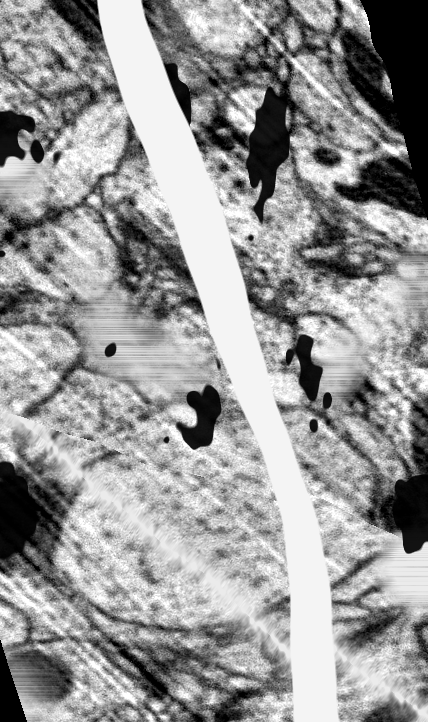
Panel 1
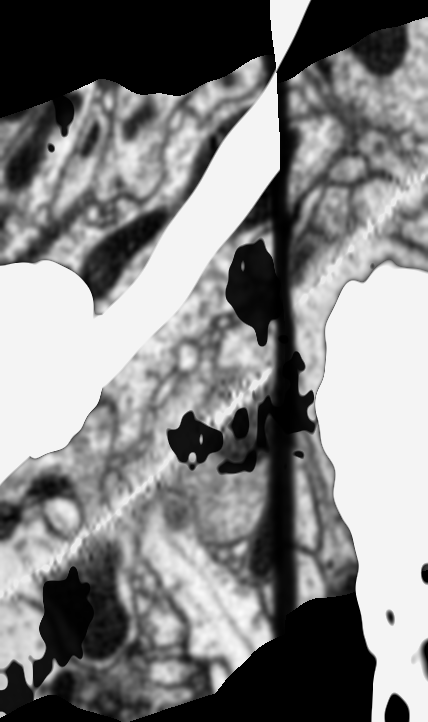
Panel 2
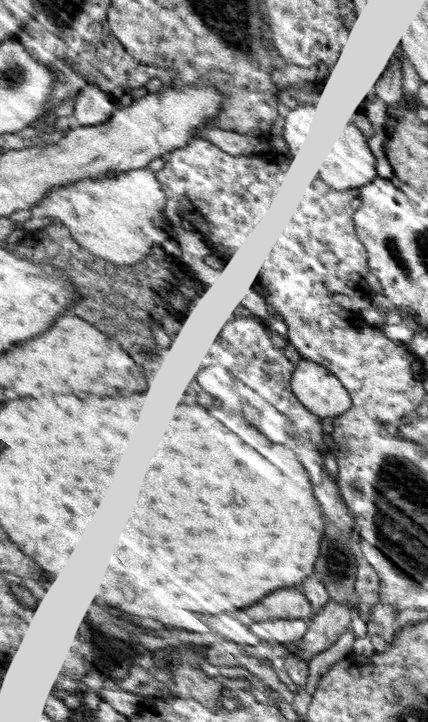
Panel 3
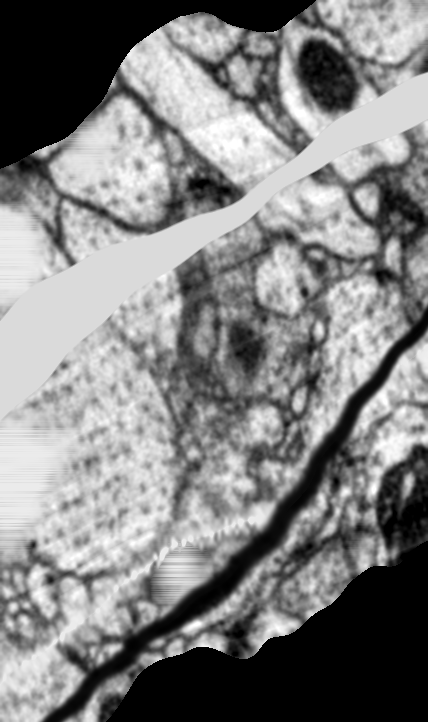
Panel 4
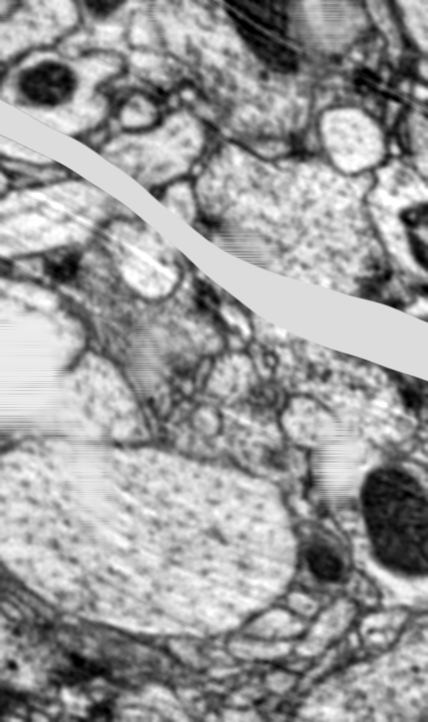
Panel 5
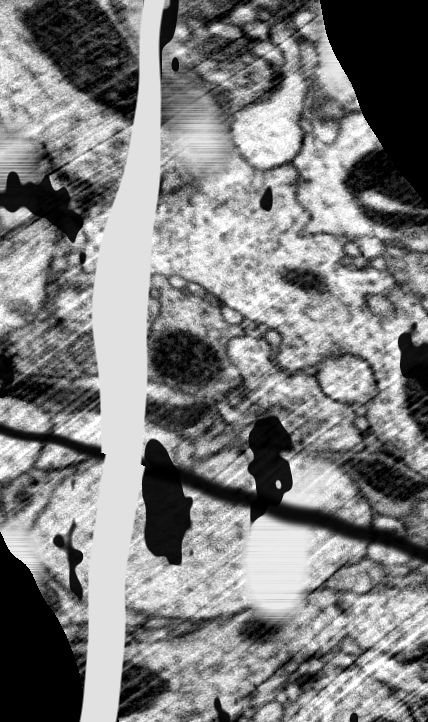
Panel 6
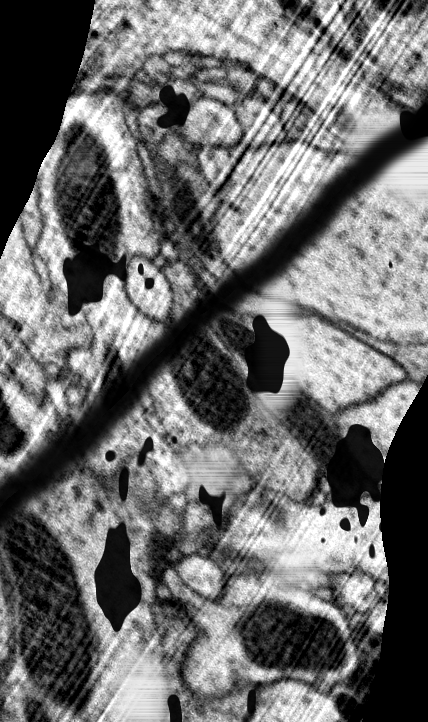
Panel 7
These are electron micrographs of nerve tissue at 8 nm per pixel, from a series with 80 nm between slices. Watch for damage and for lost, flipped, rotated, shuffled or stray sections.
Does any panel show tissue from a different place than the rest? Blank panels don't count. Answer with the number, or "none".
none

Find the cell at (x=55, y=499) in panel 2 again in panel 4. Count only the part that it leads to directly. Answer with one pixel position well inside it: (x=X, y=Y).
(x=366, y=197)

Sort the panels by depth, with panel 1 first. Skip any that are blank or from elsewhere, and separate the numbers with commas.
1, 3, 5, 4, 6, 7, 2

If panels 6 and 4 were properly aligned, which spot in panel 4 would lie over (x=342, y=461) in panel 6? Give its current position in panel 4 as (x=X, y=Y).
(x=167, y=527)

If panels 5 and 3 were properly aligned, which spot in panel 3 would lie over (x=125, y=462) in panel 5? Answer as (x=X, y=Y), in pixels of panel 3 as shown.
(x=116, y=411)

